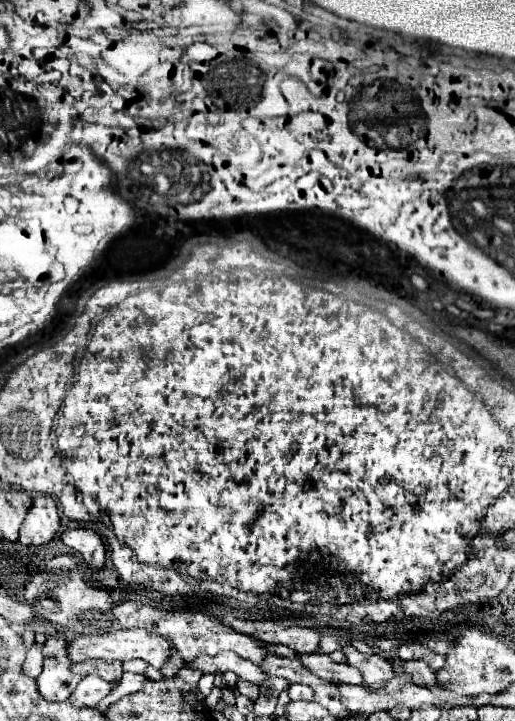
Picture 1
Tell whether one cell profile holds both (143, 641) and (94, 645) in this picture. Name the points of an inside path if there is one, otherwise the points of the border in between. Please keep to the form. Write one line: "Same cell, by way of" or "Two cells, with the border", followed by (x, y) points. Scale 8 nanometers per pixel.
Same cell, by way of (118, 645)

